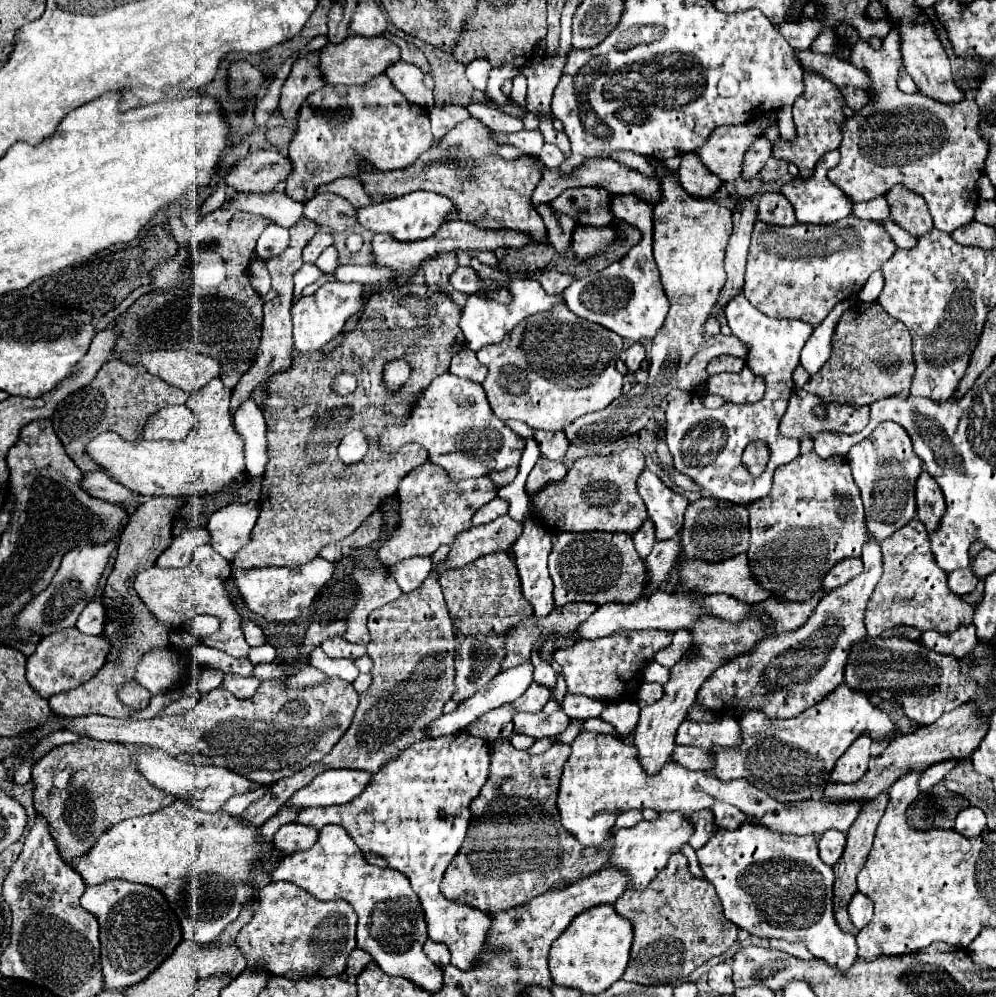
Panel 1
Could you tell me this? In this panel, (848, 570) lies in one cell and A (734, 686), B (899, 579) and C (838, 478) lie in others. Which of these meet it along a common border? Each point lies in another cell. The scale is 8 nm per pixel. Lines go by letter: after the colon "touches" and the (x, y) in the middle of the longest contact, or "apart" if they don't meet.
A: touches (851, 579)
B: apart
C: touches (835, 564)

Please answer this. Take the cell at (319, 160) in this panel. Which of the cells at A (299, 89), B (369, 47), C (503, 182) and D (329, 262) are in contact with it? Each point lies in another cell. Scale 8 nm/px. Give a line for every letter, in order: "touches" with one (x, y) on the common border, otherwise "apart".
A: touches (305, 99)
B: touches (356, 84)
C: touches (397, 169)
D: apart

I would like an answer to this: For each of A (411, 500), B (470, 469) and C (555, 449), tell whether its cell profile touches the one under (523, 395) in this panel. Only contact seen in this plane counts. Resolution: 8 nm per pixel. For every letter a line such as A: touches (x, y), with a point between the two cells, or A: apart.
A: apart
B: touches (489, 404)
C: touches (548, 430)

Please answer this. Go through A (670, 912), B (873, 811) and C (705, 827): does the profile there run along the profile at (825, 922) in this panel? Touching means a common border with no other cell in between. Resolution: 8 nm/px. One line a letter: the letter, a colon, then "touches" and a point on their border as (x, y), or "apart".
A: touches (721, 903)
B: touches (833, 909)
C: touches (707, 841)

